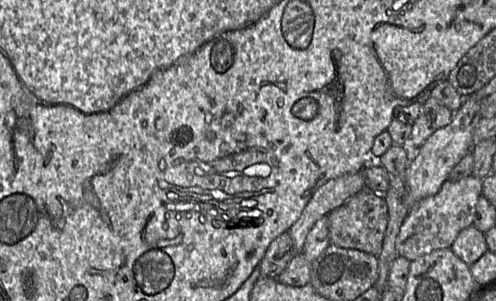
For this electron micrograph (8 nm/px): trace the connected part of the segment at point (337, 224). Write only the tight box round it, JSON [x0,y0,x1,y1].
[329,189,389,256]

